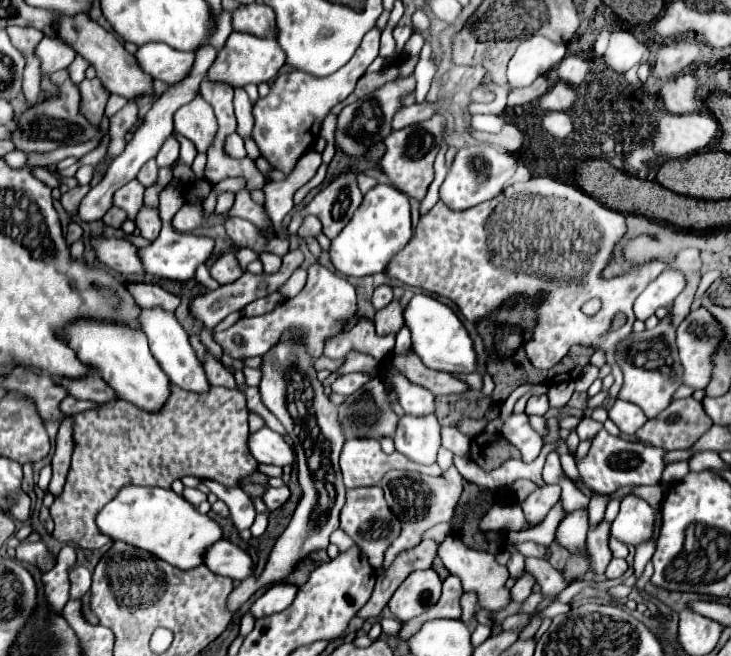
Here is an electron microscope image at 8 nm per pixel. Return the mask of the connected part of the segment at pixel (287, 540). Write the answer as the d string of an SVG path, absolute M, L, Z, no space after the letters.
M285 333L285 337L281 337L281 341L273 345L269 353L265 353L259 389L267 409L283 423L285 431L293 439L303 499L299 501L289 527L277 539L263 573L259 577L241 581L229 595L229 609L233 613L259 589L289 577L299 561L307 559L315 551L327 549L331 533L339 527L339 511L345 503L345 487L339 471L339 453L345 437L337 419L337 405L327 399L325 389L317 379L313 357L309 357L309 349L305 349L305 345L293 345L289 337L293 337L293 333Z

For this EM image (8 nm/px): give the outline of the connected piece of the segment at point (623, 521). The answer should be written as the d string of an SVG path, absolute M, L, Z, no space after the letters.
M627 495L621 501L621 511L611 525L611 535L627 545L639 545L651 535L655 509L637 495Z

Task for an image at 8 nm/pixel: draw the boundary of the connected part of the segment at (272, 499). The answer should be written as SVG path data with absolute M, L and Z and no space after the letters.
M279 487L279 489L269 489L265 495L263 495L263 503L267 505L269 511L275 511L279 509L285 501L289 499L289 487Z

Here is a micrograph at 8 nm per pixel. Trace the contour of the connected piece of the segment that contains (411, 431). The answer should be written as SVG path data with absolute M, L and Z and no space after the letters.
M435 415L399 419L397 433L393 437L395 449L421 465L433 465L441 449L441 425Z

